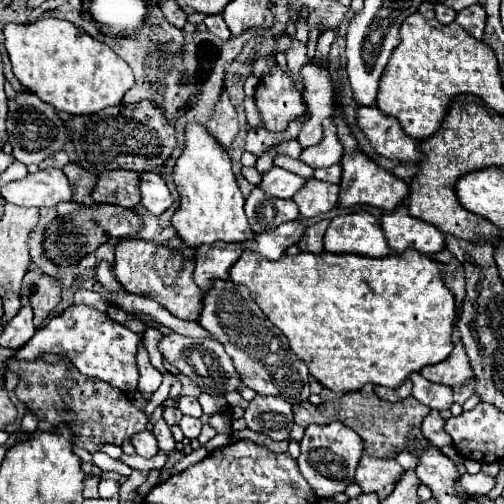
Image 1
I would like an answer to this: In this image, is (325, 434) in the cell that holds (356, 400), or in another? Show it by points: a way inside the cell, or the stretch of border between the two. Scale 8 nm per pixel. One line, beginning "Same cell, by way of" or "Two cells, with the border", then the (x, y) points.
Two cells, with the border (305, 428), (312, 424), (328, 425), (333, 421), (340, 421), (342, 424), (347, 425), (348, 428), (351, 428), (352, 432), (357, 433), (360, 438)

